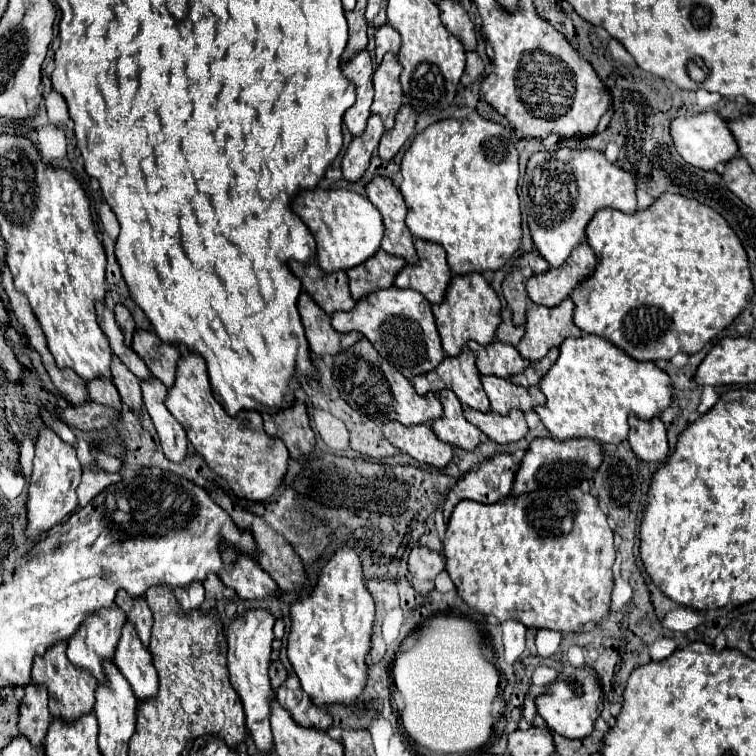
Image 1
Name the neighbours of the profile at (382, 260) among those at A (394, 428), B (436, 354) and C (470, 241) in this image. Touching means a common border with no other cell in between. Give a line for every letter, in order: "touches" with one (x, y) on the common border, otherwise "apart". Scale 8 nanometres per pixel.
A: apart
B: touches (375, 291)
C: apart

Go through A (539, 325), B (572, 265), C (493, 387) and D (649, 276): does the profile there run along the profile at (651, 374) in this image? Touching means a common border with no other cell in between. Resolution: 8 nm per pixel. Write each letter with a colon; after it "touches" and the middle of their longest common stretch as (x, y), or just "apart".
A: touches (568, 337)
B: apart
C: touches (544, 396)
D: touches (618, 347)

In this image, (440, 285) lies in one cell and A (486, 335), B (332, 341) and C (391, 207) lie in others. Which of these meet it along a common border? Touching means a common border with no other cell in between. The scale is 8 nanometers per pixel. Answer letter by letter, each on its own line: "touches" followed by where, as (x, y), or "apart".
A: touches (446, 292)
B: apart
C: touches (416, 254)

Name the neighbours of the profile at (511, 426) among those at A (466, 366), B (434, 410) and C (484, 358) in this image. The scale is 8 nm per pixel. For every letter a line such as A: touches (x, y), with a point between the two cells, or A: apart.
A: touches (477, 410)
B: apart
C: apart

